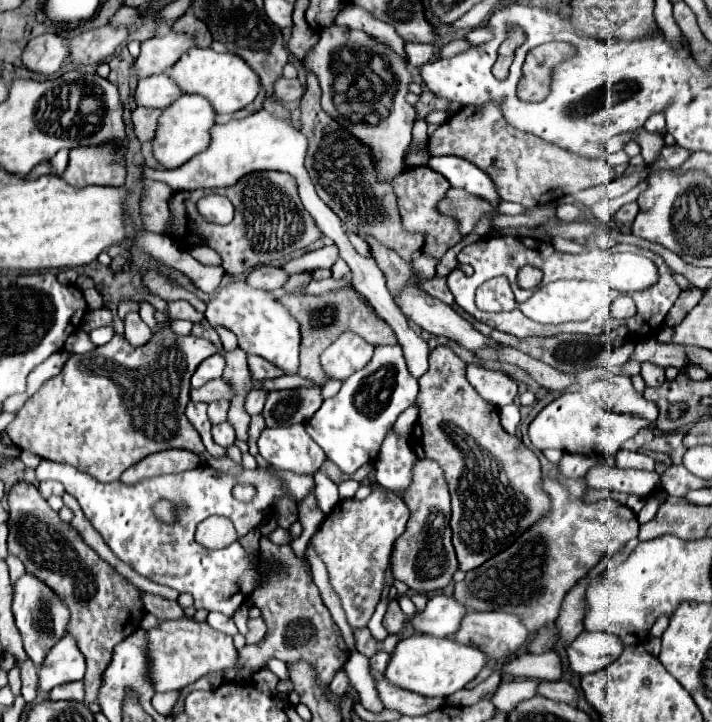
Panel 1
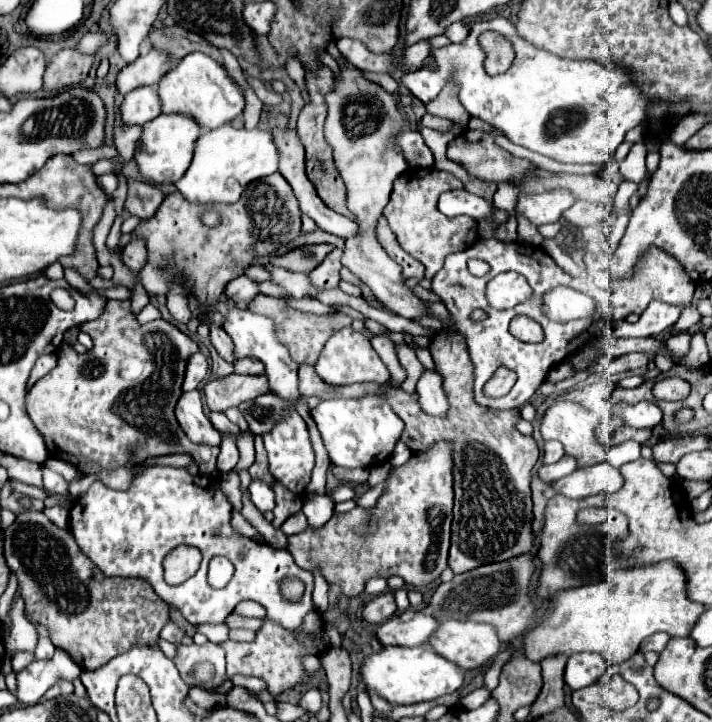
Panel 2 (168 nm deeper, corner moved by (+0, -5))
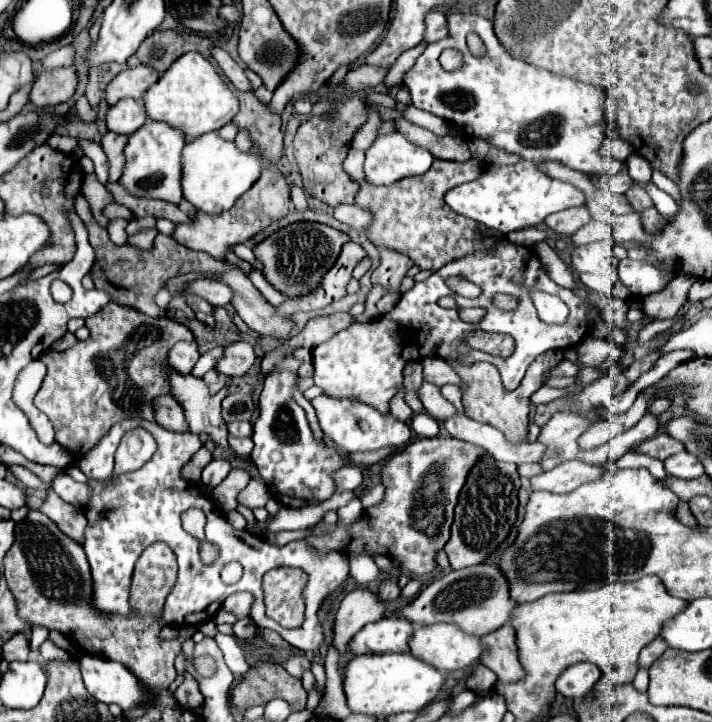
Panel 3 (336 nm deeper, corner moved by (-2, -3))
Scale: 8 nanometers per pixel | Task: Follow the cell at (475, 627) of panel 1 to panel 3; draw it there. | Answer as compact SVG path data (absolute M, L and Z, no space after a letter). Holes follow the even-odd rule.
M438 623L432 627L416 627L412 633L412 639L408 639L408 653L416 655L418 659L424 659L424 663L432 663L438 671L456 671L456 669L466 669L474 663L478 663L478 657L482 653L482 643L480 637L476 635L466 635L460 631L456 625L448 623Z

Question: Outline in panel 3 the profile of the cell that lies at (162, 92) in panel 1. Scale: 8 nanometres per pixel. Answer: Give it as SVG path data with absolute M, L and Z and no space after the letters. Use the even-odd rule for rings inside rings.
M122 99L114 107L110 107L110 111L106 115L108 131L118 133L118 135L126 135L126 137L132 135L144 123L146 123L144 103L134 101L134 99Z

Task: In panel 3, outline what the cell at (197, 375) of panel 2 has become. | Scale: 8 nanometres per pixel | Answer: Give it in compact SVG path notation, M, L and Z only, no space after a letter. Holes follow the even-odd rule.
M196 341L192 343L176 343L172 347L172 351L168 351L168 363L180 371L180 373L190 373L192 367L196 365L196 361L200 359L200 353L198 353L198 345Z

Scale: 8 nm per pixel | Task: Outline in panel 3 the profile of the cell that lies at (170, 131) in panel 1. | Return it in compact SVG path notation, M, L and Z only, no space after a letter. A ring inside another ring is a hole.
M150 121L144 123L136 133L128 137L128 143L124 147L126 163L120 177L120 185L134 197L148 197L148 199L162 199L168 203L178 205L182 199L182 187L180 187L180 153L186 145L184 133L178 129L172 129L166 123Z

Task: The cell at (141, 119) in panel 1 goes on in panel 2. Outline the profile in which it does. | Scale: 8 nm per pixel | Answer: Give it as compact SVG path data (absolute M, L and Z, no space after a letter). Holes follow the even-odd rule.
M116 125L114 129L114 141L124 159L134 159L138 141L142 135L142 125Z

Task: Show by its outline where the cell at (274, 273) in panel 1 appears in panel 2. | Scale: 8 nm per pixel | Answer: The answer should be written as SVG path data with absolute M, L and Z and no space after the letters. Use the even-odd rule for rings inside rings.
M240 275L226 285L226 297L232 301L252 301L258 293L260 293L258 281L246 275Z

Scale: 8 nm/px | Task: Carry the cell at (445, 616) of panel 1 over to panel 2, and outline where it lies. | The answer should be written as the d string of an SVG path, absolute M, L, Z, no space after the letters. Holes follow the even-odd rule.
M408 609L380 625L376 635L382 645L414 647L430 643L430 637L438 631L438 625L442 625L442 621L438 621L434 615Z

